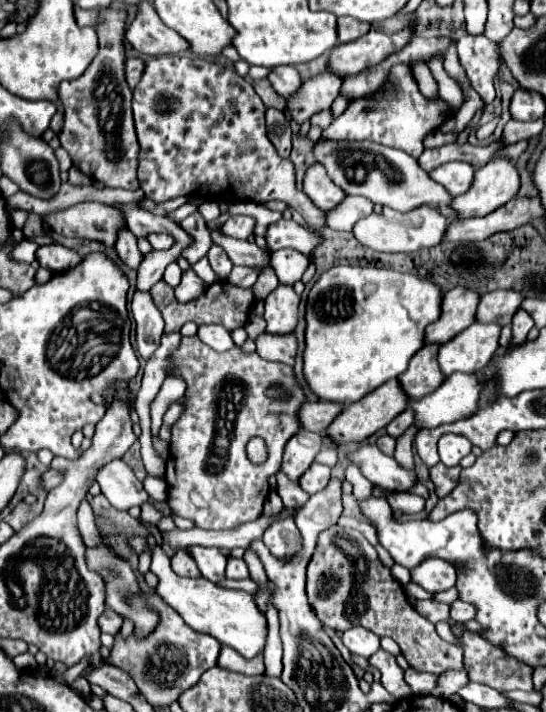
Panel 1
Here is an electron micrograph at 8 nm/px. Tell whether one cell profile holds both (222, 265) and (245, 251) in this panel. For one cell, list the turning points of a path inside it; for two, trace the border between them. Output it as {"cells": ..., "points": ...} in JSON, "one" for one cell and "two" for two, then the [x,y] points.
{"cells":"two","points":[[213,244],[219,245],[224,251],[226,251],[227,256],[233,263],[233,266]]}

